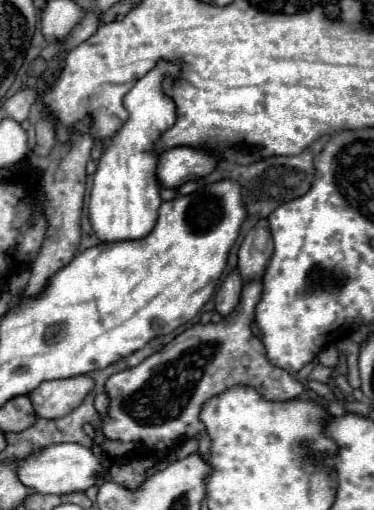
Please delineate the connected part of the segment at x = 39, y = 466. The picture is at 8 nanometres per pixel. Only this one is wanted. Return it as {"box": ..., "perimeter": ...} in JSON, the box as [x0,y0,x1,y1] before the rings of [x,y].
{"box":[17,444,103,494],"perimeter":[[[51,444],[45,446],[27,458],[17,462],[17,476],[25,488],[35,494],[69,494],[69,492],[83,492],[95,484],[97,476],[103,474],[103,466],[99,456],[93,450],[77,444]]]}

